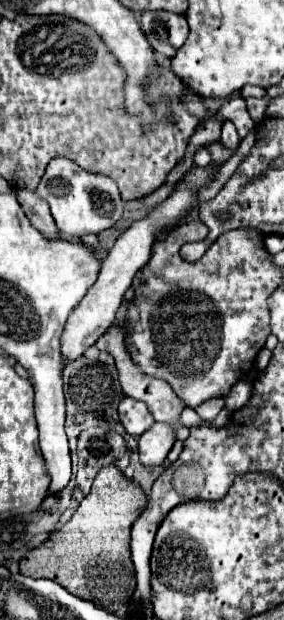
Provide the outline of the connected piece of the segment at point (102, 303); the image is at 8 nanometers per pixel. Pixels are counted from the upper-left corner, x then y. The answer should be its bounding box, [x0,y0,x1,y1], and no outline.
[60,166,214,364]

